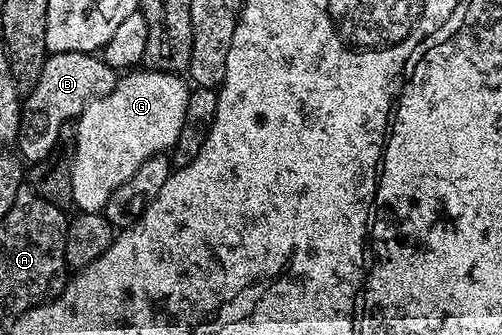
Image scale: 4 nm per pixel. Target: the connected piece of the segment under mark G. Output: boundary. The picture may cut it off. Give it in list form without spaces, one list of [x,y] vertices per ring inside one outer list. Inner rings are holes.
[[[132,69],[117,78],[114,89],[110,93],[100,95],[84,106],[80,118],[75,120],[76,151],[71,152],[72,165],[72,203],[77,212],[103,212],[106,201],[110,201],[110,193],[118,189],[134,173],[138,173],[138,165],[142,161],[153,159],[155,155],[167,152],[175,147],[178,133],[182,133],[182,121],[186,117],[186,101],[190,83],[183,74],[174,71],[150,71]]]

